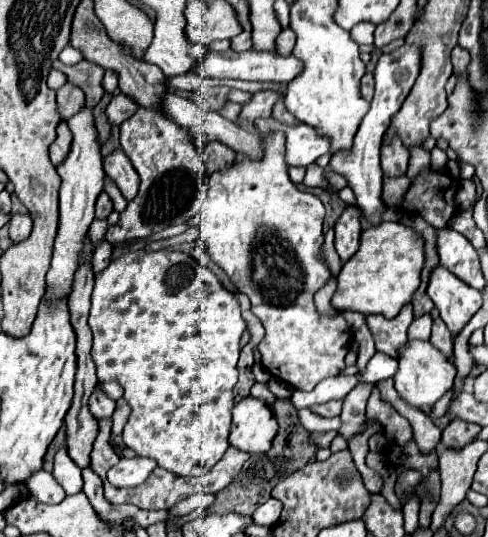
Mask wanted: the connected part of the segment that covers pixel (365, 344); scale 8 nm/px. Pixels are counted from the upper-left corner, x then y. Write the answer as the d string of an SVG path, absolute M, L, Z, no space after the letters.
M363 325L361 329L355 331L355 341L359 345L359 359L357 359L357 367L359 367L359 373L365 369L367 361L375 355L375 343L373 343L373 335L369 331L367 325Z

